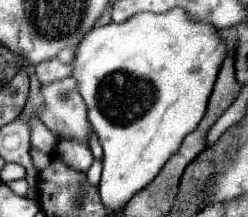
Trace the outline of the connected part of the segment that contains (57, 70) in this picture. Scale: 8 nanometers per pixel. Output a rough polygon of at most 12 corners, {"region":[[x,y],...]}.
{"region":[[59,59],[43,61],[35,67],[41,85],[69,77],[69,65]]}

